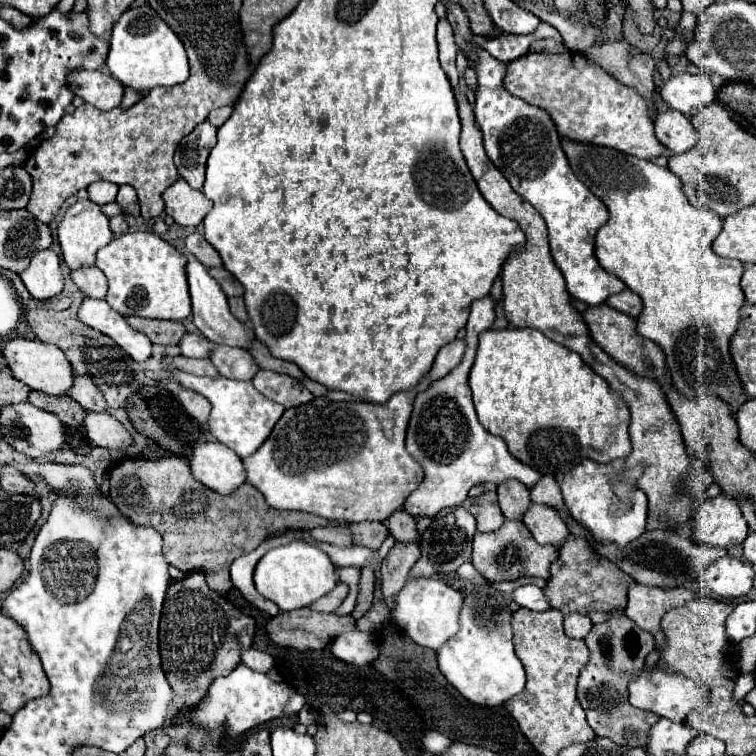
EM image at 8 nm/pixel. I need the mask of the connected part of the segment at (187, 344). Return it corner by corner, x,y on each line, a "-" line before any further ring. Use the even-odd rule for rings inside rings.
186,333
186,337
182,337
178,347
180,347
180,353
184,357
204,357
206,359
210,355
210,351
214,349
214,343
202,335

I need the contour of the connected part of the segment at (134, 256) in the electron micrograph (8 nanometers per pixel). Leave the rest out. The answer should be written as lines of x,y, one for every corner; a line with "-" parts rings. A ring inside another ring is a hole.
136,231
112,239
96,253
96,267
108,279
108,305
120,315
138,315
150,319
182,321
190,315
192,303
188,295
184,255
156,233

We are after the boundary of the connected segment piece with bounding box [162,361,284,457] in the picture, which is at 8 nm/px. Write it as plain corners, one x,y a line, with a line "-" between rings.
162,361
162,363
164,363
164,369
168,371
168,375
172,379
176,379
184,389
202,393
202,397
206,397
210,401
210,405
212,405
212,411
210,411
210,417
208,417
210,433
220,443
224,443
234,453
238,453
240,457
254,453
264,443
264,439
270,435
272,427
276,425
276,421
284,413
282,405
278,405
276,401
270,401
268,397
258,393
250,381
244,383
244,381
232,381
232,379
226,379
226,377
216,377
216,379
196,377
196,375
190,375
186,371
176,369
168,361

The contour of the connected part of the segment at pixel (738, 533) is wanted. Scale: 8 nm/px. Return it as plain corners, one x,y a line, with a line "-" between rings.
732,497
708,499
694,517
694,537
708,547
742,545
746,535
748,525

